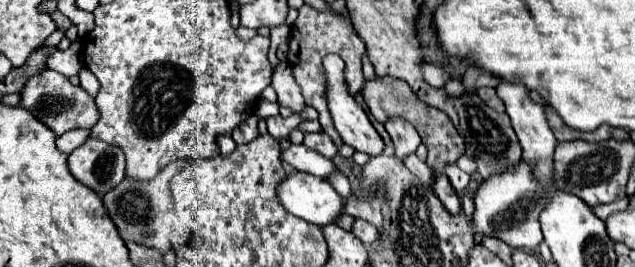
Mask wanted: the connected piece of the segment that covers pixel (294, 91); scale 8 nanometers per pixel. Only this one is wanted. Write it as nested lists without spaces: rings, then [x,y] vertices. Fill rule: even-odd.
[[[281,62],[277,70],[273,72],[273,82],[271,86],[275,88],[279,96],[279,104],[287,106],[293,110],[293,114],[301,114],[305,110],[305,100],[301,96],[299,86],[295,84],[295,78],[291,76],[291,68],[287,62]]]

